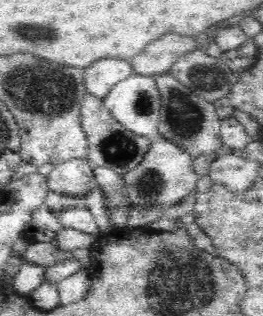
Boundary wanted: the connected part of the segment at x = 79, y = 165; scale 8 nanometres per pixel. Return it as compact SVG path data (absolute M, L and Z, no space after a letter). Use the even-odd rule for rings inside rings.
M80 157L56 163L47 176L48 188L58 194L84 196L97 186L93 169L87 159Z

